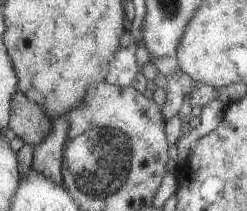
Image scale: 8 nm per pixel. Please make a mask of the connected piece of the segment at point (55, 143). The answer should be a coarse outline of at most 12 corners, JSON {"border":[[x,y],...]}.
{"border":[[68,116],[54,119],[51,136],[34,147],[32,168],[64,185]]}

